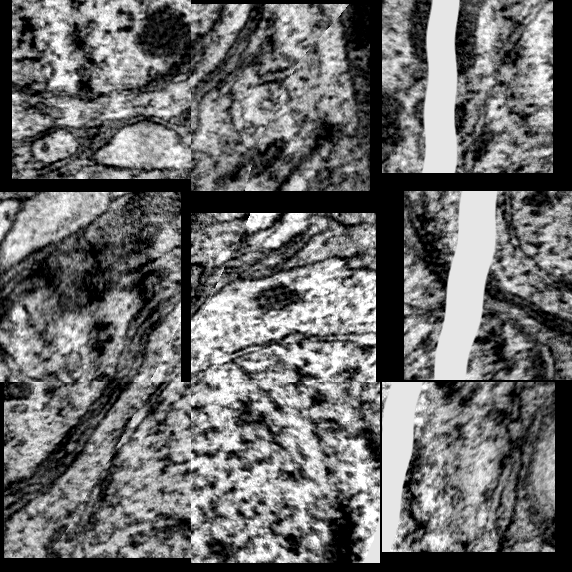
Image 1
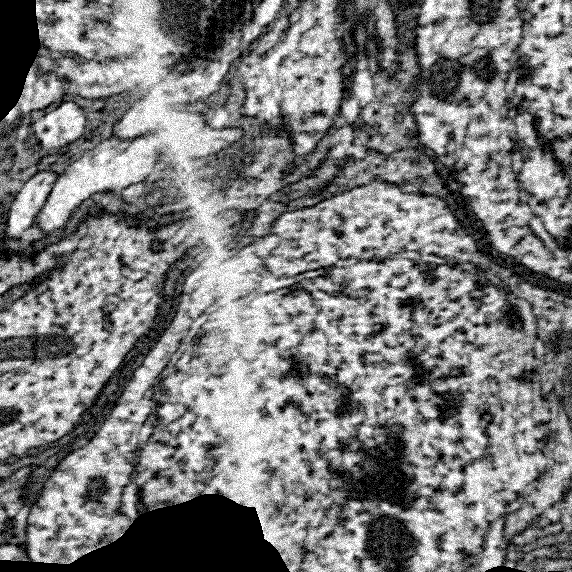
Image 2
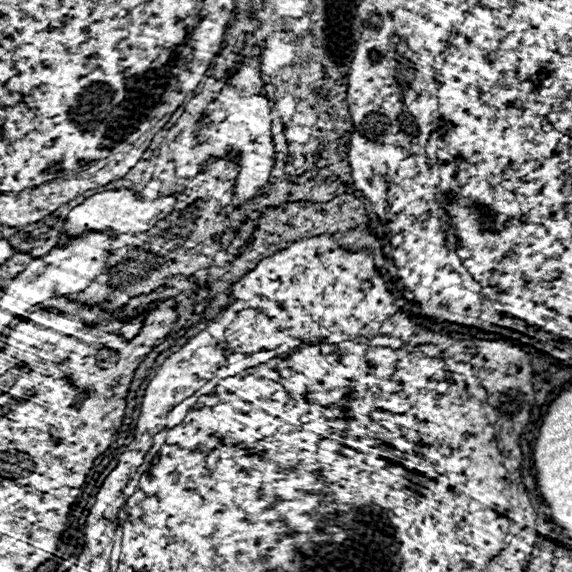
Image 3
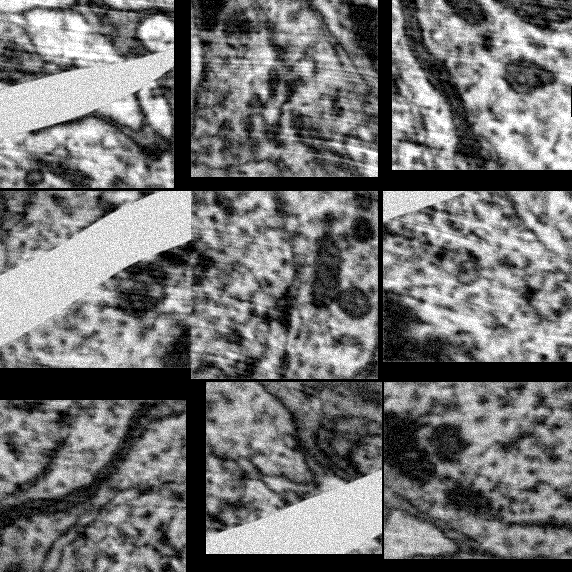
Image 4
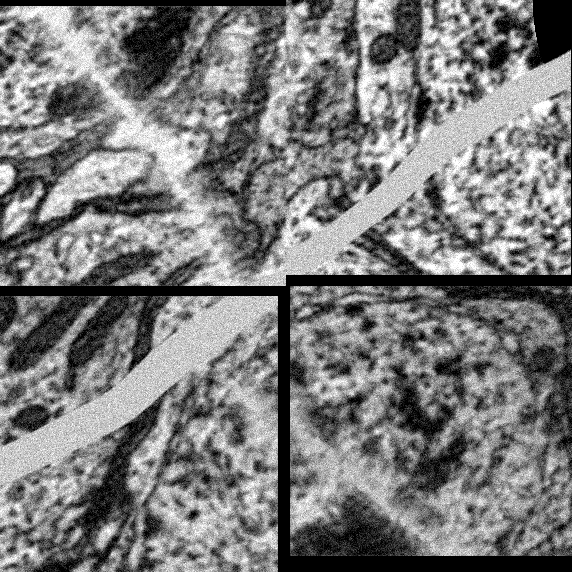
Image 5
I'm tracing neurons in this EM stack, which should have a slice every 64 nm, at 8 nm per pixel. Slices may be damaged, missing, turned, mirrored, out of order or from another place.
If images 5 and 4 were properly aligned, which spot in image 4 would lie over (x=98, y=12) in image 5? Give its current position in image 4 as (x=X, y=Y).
(x=460, y=394)

